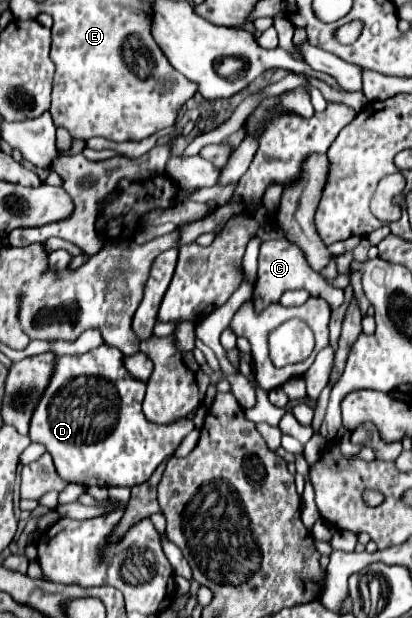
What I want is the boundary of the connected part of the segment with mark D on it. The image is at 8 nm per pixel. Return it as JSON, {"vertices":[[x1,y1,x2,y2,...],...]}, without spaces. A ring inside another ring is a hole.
{"vertices":[[103,343,101,347,89,349,83,355,59,357,47,393,43,393,33,413,29,437,31,441,45,445,47,453,51,453,51,457,55,459,59,477,69,483,79,483,85,487,141,485,151,477,151,473,157,469,161,461,165,461,175,453,183,437,195,429,193,421,189,419,179,421,179,425,167,425,167,429,159,429,159,425,147,423,141,411,143,397,145,397,145,381,139,381,131,373,127,373,123,365,123,353,111,345]]}

